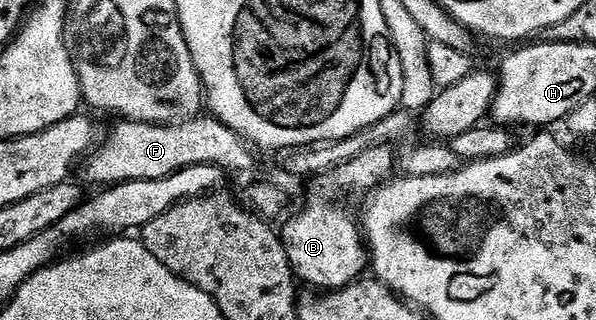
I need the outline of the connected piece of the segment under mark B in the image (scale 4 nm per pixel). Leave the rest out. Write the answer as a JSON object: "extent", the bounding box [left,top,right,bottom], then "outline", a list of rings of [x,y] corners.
{"extent":[280,145,395,292],"outline":[[[390,145],[371,146],[359,156],[347,161],[346,164],[338,166],[329,174],[322,174],[310,181],[309,196],[305,212],[295,215],[280,231],[280,239],[286,248],[287,259],[290,260],[291,270],[294,271],[298,281],[313,285],[317,290],[334,292],[350,286],[352,282],[358,281],[363,270],[366,271],[369,256],[366,252],[365,242],[358,221],[347,212],[343,202],[347,196],[353,194],[370,193],[378,189],[385,181],[390,179],[390,172],[395,168],[395,152]]]}

